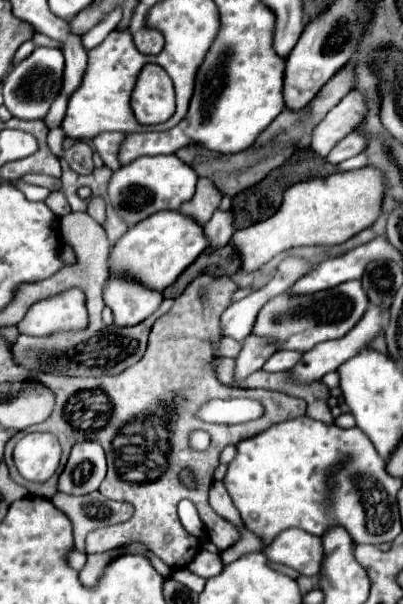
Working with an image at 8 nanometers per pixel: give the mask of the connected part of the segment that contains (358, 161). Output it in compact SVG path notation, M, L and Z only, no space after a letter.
M360 153L360 155L352 157L352 159L342 161L342 165L338 165L338 171L348 171L348 169L360 169L360 167L366 167L366 163L368 163L366 159L368 159L366 153Z

